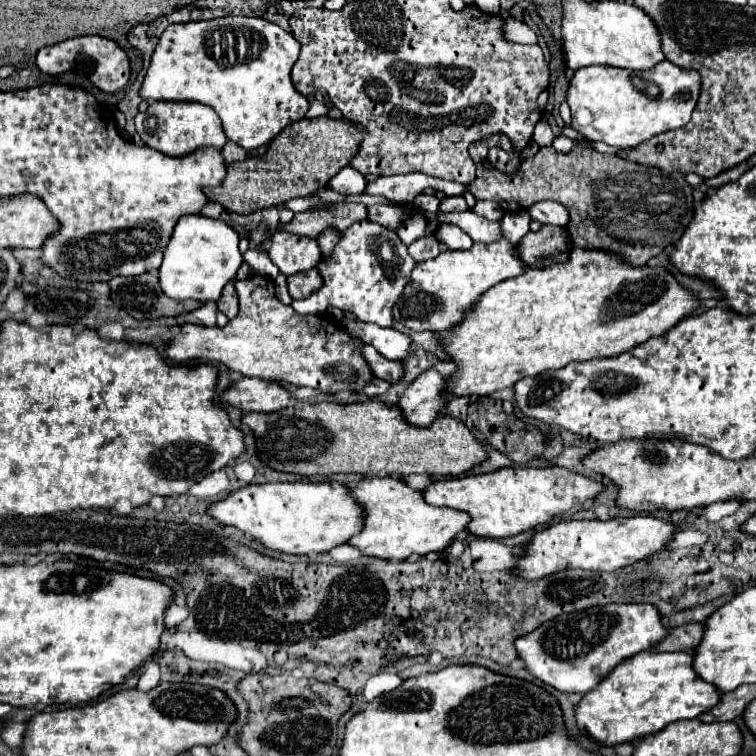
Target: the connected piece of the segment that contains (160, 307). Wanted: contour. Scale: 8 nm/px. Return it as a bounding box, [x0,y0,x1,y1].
[109,270,201,320]

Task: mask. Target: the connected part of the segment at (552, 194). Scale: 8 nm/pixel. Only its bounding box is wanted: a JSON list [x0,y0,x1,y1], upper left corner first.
[467,138,693,266]

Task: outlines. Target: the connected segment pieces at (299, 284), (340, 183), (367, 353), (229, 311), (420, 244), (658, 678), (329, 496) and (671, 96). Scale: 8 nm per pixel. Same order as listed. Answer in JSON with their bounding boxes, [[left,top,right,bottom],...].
[[287,268,321,298],[331,166,377,196],[363,344,403,384],[219,282,237,318],[409,236,441,262],[575,652,719,746],[207,482,363,554],[567,60,701,148]]

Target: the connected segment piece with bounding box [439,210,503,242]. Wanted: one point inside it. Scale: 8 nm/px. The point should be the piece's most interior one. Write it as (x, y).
(480, 229)

